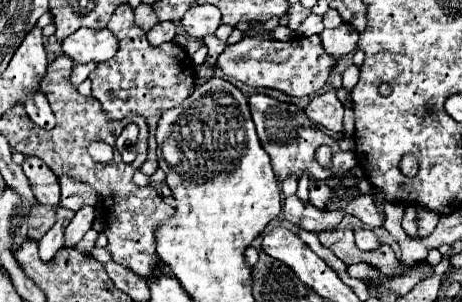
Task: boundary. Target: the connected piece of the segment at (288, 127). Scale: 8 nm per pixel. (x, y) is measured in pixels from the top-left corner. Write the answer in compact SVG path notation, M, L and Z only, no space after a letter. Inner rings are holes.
M263 93L251 95L249 97L249 107L251 107L251 115L253 115L253 121L255 121L261 145L267 151L267 155L271 157L271 165L273 165L275 177L279 181L285 181L287 177L301 177L301 175L307 173L309 181L319 183L319 181L325 181L333 175L347 173L349 169L353 169L353 165L357 165L355 153L353 151L343 153L339 149L339 143L329 133L317 129L317 125L313 125L309 121L309 117L305 117L305 109L301 109L293 103L277 101L275 97L269 97L269 95L263 95ZM319 145L329 145L333 149L333 161L331 161L329 169L319 167L315 163L315 149Z

